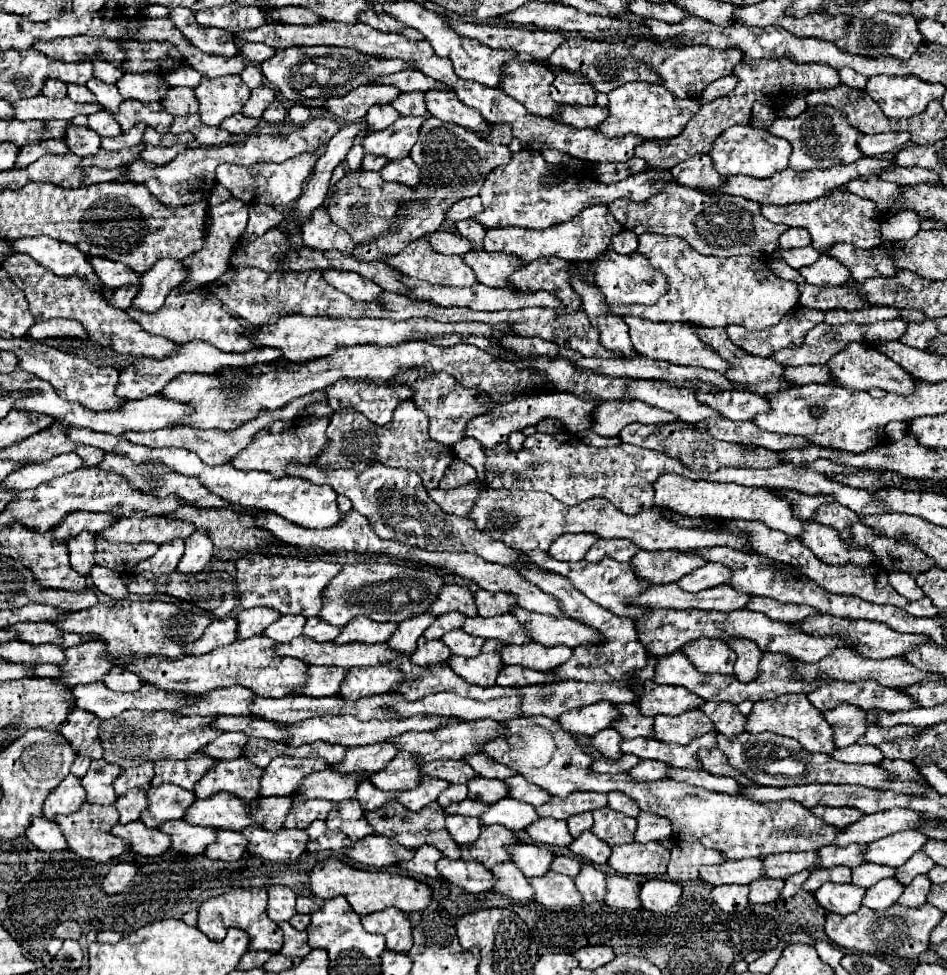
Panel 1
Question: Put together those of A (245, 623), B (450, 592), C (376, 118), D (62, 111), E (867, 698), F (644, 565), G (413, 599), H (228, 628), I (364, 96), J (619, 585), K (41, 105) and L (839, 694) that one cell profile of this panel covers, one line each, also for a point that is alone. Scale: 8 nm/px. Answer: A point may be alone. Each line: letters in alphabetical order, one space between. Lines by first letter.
A
B
C
D K
E L
F
G
H
I
J

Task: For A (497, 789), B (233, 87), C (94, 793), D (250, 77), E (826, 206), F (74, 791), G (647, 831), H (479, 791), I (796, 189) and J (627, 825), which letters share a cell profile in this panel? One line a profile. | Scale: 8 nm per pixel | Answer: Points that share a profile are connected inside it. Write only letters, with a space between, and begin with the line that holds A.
A H
B
C
D
E
F
G
I
J

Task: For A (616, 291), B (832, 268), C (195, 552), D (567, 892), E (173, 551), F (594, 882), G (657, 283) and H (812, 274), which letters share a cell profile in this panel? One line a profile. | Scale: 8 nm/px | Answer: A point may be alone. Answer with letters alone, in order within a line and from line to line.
A G
B H
C
D
E
F

